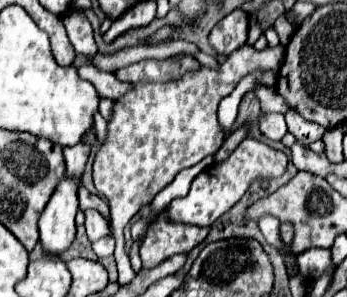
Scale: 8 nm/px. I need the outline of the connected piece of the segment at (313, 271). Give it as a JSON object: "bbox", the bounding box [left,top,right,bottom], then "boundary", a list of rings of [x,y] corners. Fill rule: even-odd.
{"bbox":[297,250,331,280],"boundary":[[[305,250],[303,254],[297,256],[299,262],[299,270],[305,278],[315,280],[319,278],[329,266],[331,266],[331,252],[329,250]]]}

